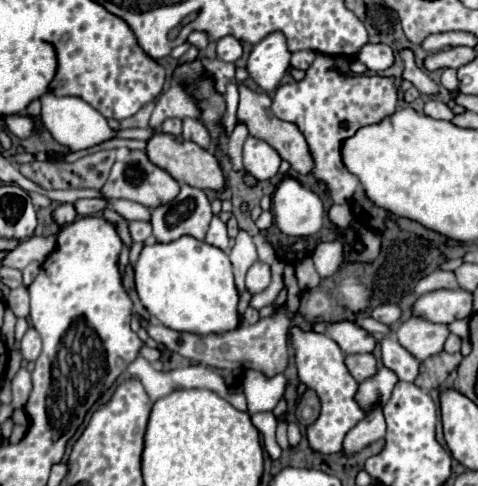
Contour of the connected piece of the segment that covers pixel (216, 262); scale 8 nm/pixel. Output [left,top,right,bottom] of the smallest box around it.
[136,236,240,336]

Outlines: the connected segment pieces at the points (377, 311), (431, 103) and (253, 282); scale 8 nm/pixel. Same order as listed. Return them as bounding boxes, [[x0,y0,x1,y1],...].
[[370,304,400,324],[424,100,454,120],[246,262,270,294]]

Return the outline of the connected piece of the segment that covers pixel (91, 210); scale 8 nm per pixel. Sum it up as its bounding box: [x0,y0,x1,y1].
[74,198,110,216]

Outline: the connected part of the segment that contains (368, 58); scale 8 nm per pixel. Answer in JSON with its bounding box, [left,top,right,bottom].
[358,44,394,72]

